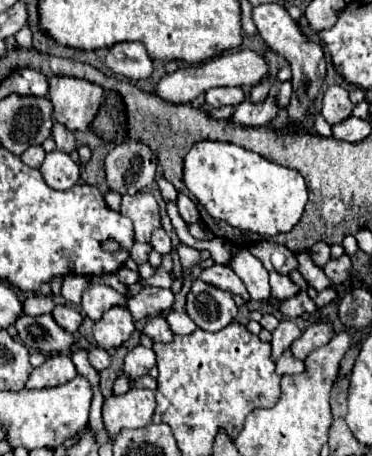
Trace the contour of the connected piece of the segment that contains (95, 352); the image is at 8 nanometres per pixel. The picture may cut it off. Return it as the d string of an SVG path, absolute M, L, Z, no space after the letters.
M93 347L93 349L89 351L89 363L91 363L97 371L107 369L109 363L111 363L111 353L105 351L105 349L101 349L101 347Z

